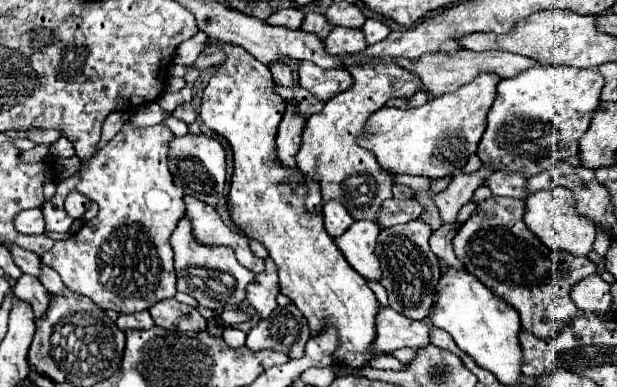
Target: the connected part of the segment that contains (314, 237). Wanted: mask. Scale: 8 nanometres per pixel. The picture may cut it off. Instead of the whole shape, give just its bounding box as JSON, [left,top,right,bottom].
[201,42,379,368]

